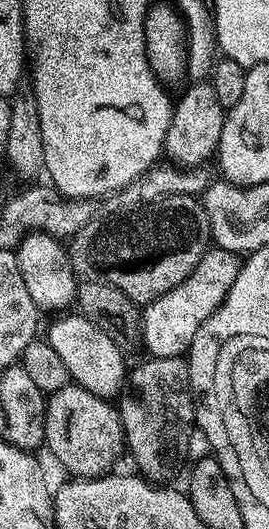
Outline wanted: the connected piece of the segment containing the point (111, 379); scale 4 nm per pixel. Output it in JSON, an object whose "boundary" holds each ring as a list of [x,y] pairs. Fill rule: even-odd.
{"boundary":[[[73,313],[55,317],[58,319],[51,324],[48,335],[50,346],[56,348],[56,356],[64,360],[64,368],[68,368],[73,385],[107,400],[114,400],[114,397],[117,399],[128,382],[127,355],[98,323],[82,317],[81,313]]]}

